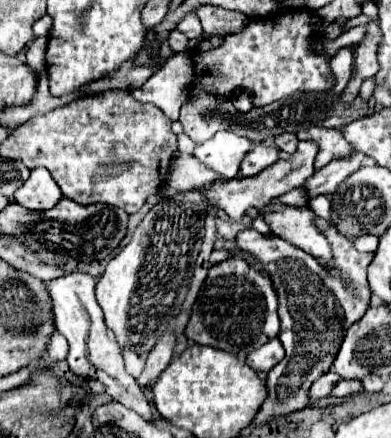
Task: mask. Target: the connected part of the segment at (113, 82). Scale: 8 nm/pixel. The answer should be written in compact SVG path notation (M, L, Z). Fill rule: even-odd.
M127 60L117 72L113 72L111 76L99 78L97 82L91 82L83 88L83 92L103 92L103 90L135 90L139 86L143 86L147 82L147 78L157 72L157 68L153 66L133 66L131 60Z

